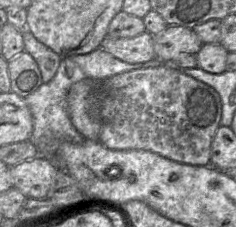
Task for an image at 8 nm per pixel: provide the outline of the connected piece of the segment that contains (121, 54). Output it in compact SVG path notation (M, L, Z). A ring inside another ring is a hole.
M147 31L133 38L111 39L106 36L100 48L129 64L144 63L156 58L154 36Z

